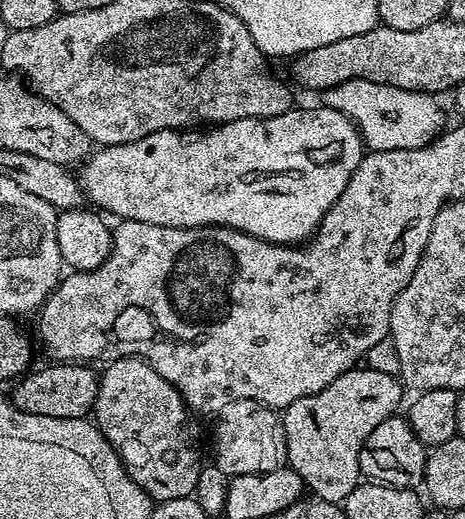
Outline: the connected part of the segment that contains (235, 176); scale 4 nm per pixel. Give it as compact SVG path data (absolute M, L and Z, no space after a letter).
M322 104L315 110L297 110L291 108L283 112L280 116L271 118L241 118L215 125L213 128L187 128L185 130L157 130L140 140L132 140L128 144L119 146L104 146L95 149L81 163L82 174L80 181L82 183L82 192L87 199L95 202L93 205L99 211L107 212L111 210L115 214L115 219L125 220L127 222L143 222L144 224L160 224L161 226L175 226L184 228L185 226L231 226L237 230L243 230L256 236L264 238L268 242L279 244L301 244L318 229L322 223L322 218L336 204L340 192L348 184L352 172L360 164L364 157L364 143L361 134L358 133L357 126L354 125L354 119L347 114L342 114L334 110L329 104Z

